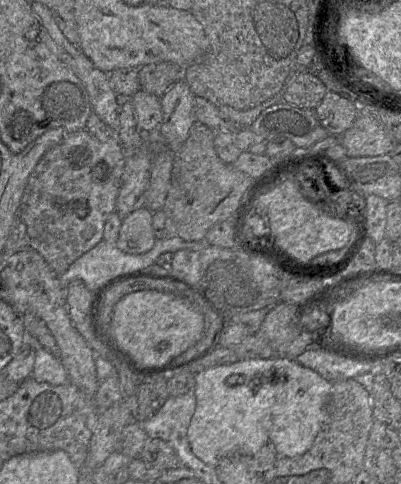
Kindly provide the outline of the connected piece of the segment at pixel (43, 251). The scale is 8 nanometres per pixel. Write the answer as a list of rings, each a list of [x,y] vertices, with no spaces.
[[[86,129],[68,133],[34,168],[17,217],[26,225],[29,248],[37,251],[58,276],[103,240],[105,222],[116,211],[123,169],[124,148],[118,138],[101,142]]]

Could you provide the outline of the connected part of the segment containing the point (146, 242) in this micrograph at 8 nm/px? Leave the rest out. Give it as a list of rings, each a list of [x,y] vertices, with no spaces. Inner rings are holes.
[[[142,207],[124,217],[116,246],[121,251],[133,255],[150,251],[157,240],[153,231],[152,216],[152,211]]]

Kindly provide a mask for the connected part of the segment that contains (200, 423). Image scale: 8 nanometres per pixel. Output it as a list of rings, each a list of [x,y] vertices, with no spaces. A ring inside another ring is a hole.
[[[285,357],[238,360],[198,372],[194,385],[196,407],[187,430],[190,448],[211,467],[230,455],[254,455],[267,443],[272,443],[282,457],[301,456],[311,448],[325,422],[331,387],[332,382],[317,372]]]

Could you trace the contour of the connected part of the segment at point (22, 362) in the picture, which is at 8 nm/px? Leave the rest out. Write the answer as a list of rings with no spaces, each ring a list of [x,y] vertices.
[[[25,330],[23,343],[18,354],[3,369],[3,374],[13,382],[21,383],[32,375],[36,351],[42,347],[36,337]]]

